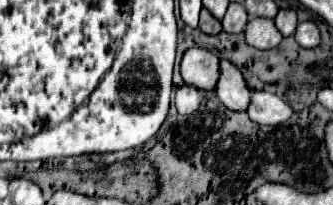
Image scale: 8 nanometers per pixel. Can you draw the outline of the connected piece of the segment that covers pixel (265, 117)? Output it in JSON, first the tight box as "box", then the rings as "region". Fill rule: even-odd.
{"box":[248,92,292,124],"region":[[[252,92],[248,116],[256,124],[282,124],[292,116],[292,108],[276,94]]]}

